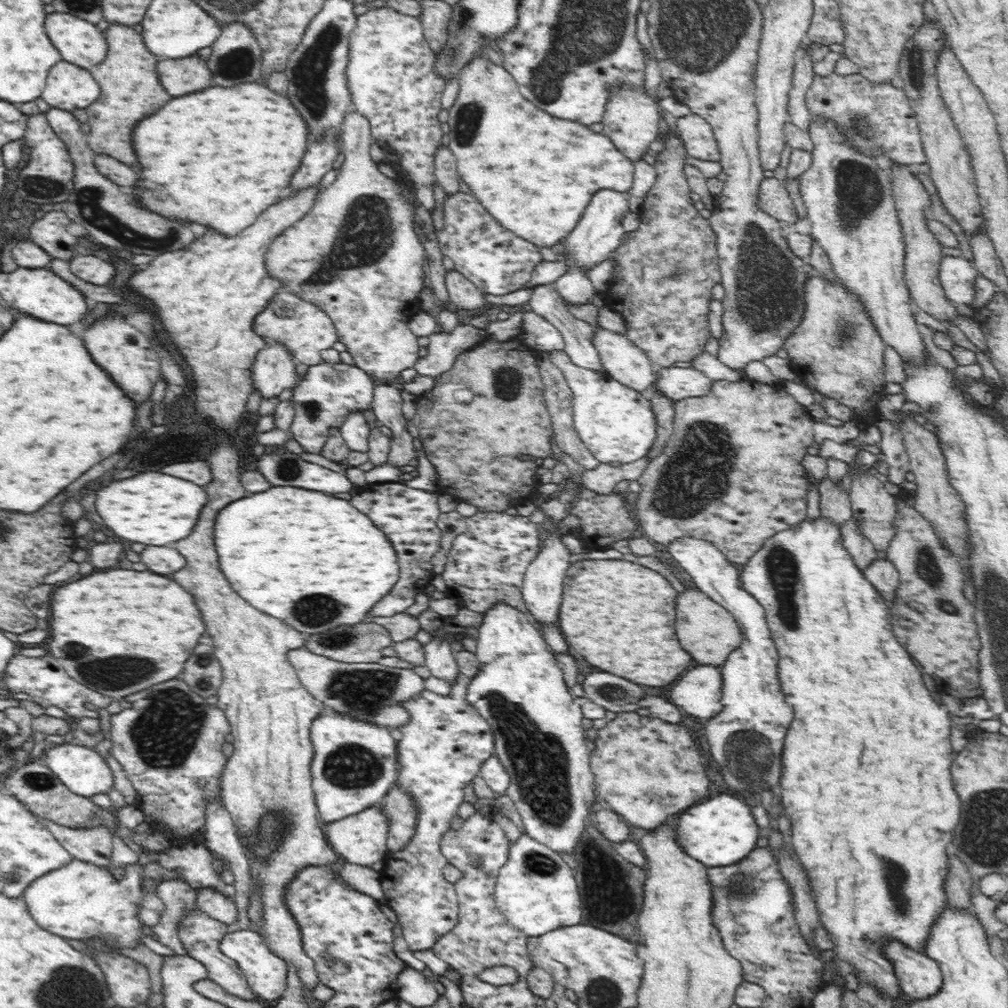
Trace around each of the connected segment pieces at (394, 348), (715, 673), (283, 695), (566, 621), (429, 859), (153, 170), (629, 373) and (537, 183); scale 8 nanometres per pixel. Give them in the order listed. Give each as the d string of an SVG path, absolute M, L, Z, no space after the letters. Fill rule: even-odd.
M350 110L341 122L341 150L344 162L336 181L319 193L304 218L277 236L265 254L266 269L282 281L283 290L314 303L324 310L336 327L338 340L347 346L355 365L379 382L392 381L402 370L412 368L418 360L418 336L408 326L408 304L416 304L424 283L425 248L414 230L414 206L402 195L399 181L380 171L370 157L370 123L364 115Z
M700 665L688 670L670 690L676 706L698 718L711 719L721 712L722 690L721 668L714 665Z
M210 462L212 471L212 482L206 486L208 490L208 504L202 510L198 524L194 526L192 534L180 542L174 542L174 548L178 548L178 552L186 558L186 566L184 570L172 574L170 578L178 580L178 584L182 584L182 588L186 588L186 592L190 592L198 604L198 608L204 614L204 622L206 622L206 630L212 637L212 646L214 647L214 656L221 665L223 679L220 688L217 690L217 697L220 704L226 704L225 718L230 723L231 733L234 736L232 746L234 752L227 759L224 772L222 772L222 780L220 780L220 797L227 808L227 811L232 817L233 823L237 828L237 835L243 842L252 840L258 832L260 832L260 820L264 814L285 814L287 818L287 833L282 833L279 838L277 847L271 852L271 857L268 860L263 860L262 857L254 857L247 855L250 861L250 877L252 877L252 886L256 887L256 891L260 893L260 901L262 901L262 927L266 931L266 940L269 949L276 956L285 960L289 964L293 964L296 969L298 978L303 984L306 996L310 996L310 990L320 983L318 978L315 962L312 960L303 949L301 931L294 915L288 911L285 895L289 884L293 879L307 866L325 866L338 862L338 853L334 851L328 844L325 838L324 830L320 828L320 819L318 816L315 794L312 788L312 773L310 773L310 762L314 758L314 747L310 740L311 724L324 712L326 706L317 698L314 698L303 686L287 658L287 652L294 648L302 648L306 644L307 635L298 632L283 620L274 618L264 614L254 608L250 603L245 601L235 590L229 580L221 571L214 545L214 522L218 512L234 502L240 500L242 496L248 496L246 490L242 488L242 484L238 482L238 470L236 464L232 462Z
M588 559L571 564L563 583L557 620L559 629L566 636L570 648L584 656L592 666L598 666L604 672L616 674L642 686L666 686L690 666L692 658L678 644L678 638L672 628L674 602L678 592L670 586L668 580L662 578L662 574L624 560Z
M424 689L412 700L406 700L402 707L408 711L410 722L398 728L403 738L396 744L399 770L395 784L404 787L414 797L418 807L418 824L410 844L406 844L402 851L387 853L380 878L385 892L382 902L394 910L404 940L412 951L416 951L432 949L442 936L452 932L458 924L459 903L455 887L446 881L443 874L448 863L440 852L439 842L450 829L450 820L457 813L458 806L464 802L464 787L479 774L481 764L495 754L495 742L490 725L466 698L454 699Z
M246 82L246 84L232 86L232 88L224 88L224 86L206 88L202 92L194 92L194 94L182 96L182 98L170 100L154 116L142 120L136 126L136 130L134 130L134 148L136 148L136 154L138 154L138 162L142 166L142 170L140 170L142 180L140 180L140 188L130 190L130 188L124 187L122 190L124 193L140 196L142 202L146 204L146 206L142 206L144 209L154 210L154 212L160 212L164 216L178 218L178 220L192 220L192 222L198 222L198 224L203 224L206 227L212 226L214 230L218 230L218 233L222 233L222 235L236 236L242 230L248 228L257 219L260 212L264 212L268 206L276 204L278 198L285 195L282 194L284 188L289 190L290 176L294 176L294 172L300 166L300 160L304 158L306 142L308 142L308 126L306 126L306 122L302 122L302 116L298 114L298 110L290 104L290 100L286 96L276 94L270 88L266 88L262 84L256 84L256 82Z
M594 324L594 329L592 343L599 352L603 373L638 393L653 389L656 367L647 354L624 334L610 332L599 324Z
M476 55L469 63L462 67L459 74L459 91L455 103L449 108L450 124L449 132L446 137L449 140L449 149L457 158L457 171L461 180L468 185L470 193L474 195L482 206L508 231L512 231L516 236L530 241L537 247L542 248L557 248L557 245L576 228L578 220L581 219L582 213L586 210L586 206L590 204L592 196L596 192L602 190L616 191L628 194L633 184L634 163L622 154L612 144L608 136L592 131L589 127L583 124L556 118L546 111L536 108L532 102L524 98L524 95L519 91L514 77L503 67L503 65L494 64L487 56Z

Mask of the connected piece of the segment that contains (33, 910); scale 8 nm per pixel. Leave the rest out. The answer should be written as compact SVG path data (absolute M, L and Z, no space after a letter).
M72 860L63 868L58 868L40 879L34 880L23 895L23 900L35 922L48 933L63 937L88 941L89 939L102 939L102 941L117 946L117 948L134 948L140 944L144 936L154 938L152 931L147 930L138 918L138 906L143 902L143 866L128 864L124 868L124 878L116 880L109 868L96 866L82 860Z

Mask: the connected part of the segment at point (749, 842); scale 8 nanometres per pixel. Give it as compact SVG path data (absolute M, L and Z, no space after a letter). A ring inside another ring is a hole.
M720 794L698 806L688 808L686 812L680 814L676 826L678 826L676 840L682 845L682 849L707 867L725 867L745 860L756 848L758 838L763 833L755 821L751 806L743 799L739 800L728 794Z

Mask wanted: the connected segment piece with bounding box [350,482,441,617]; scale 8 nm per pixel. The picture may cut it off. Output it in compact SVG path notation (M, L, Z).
M402 482L367 483L359 488L359 492L350 502L370 516L370 520L385 532L392 546L396 549L398 564L400 565L399 579L384 598L377 602L370 610L370 616L388 617L400 614L414 604L416 596L423 592L434 575L433 565L430 563L432 556L440 550L440 529L437 521L438 509L437 495L432 491L414 489Z

